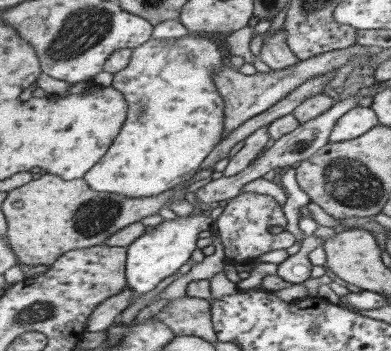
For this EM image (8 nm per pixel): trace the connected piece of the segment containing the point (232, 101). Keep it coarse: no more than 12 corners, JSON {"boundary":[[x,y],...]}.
{"boundary":[[358,44],[281,69],[212,79],[223,101],[221,137],[299,83],[365,55]]}

